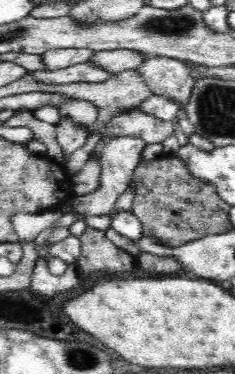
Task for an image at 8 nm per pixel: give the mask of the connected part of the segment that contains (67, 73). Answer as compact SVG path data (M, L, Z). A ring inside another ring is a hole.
M87 61L77 65L71 65L64 69L54 71L28 73L29 77L36 79L41 84L69 85L69 83L103 83L111 79L113 75L98 67L95 63Z

